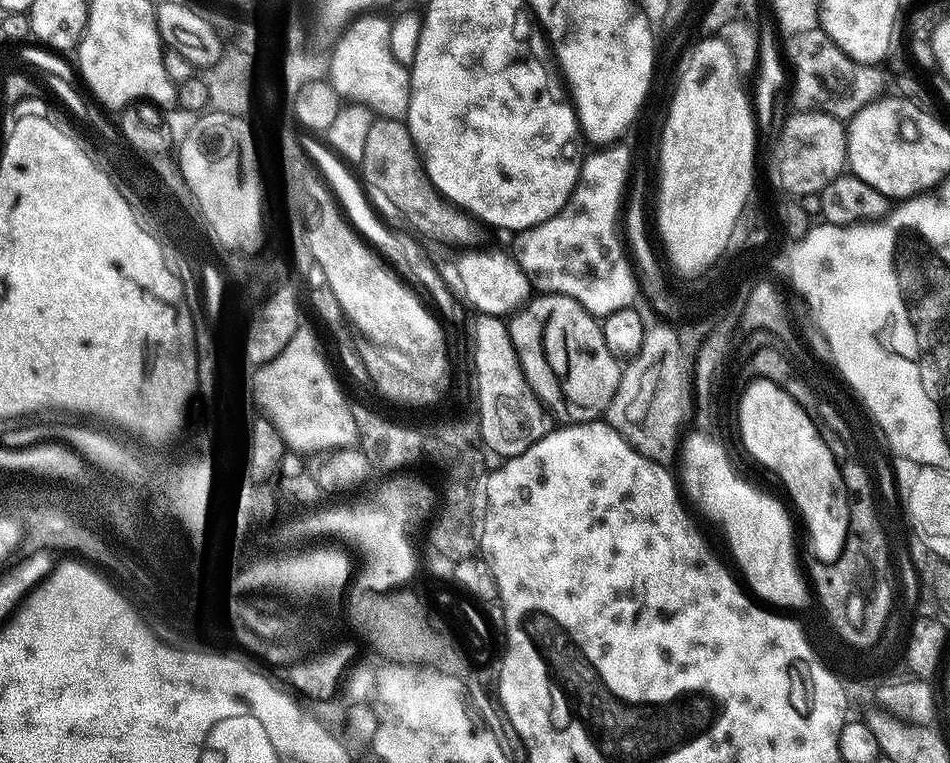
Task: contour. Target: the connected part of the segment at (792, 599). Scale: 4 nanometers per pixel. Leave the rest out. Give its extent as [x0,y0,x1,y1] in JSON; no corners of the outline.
[678,431,810,608]

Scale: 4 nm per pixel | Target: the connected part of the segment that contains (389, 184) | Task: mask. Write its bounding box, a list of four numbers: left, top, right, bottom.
[370,118,485,248]

